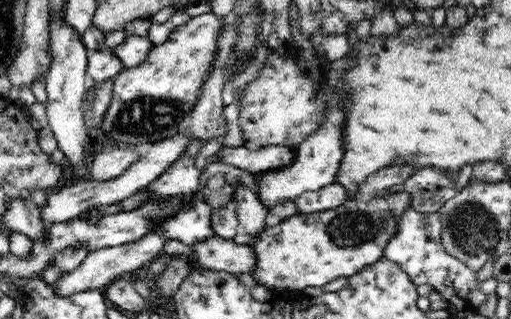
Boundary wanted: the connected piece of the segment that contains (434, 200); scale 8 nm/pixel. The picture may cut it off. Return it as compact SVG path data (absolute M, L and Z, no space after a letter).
M436 167L416 169L415 173L404 181L404 191L411 194L413 208L421 213L440 211L445 201L455 197L457 190L450 173Z

